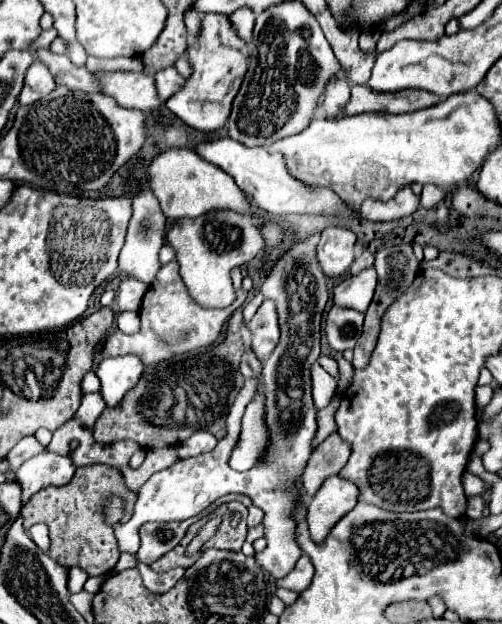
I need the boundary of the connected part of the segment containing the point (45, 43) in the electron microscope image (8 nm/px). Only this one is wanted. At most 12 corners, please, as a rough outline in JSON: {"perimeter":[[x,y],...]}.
{"perimeter":[[52,27],[43,31],[32,44],[34,48],[49,47],[52,40],[57,37],[57,31]]}

